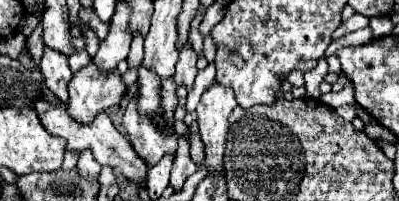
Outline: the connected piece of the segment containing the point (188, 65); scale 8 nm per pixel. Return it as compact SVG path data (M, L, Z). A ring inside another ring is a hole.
M186 42L182 46L180 60L176 64L176 74L172 76L172 80L174 80L176 86L184 86L186 90L192 90L194 88L196 74L198 74L198 68L196 68L196 52L192 50L190 42Z

